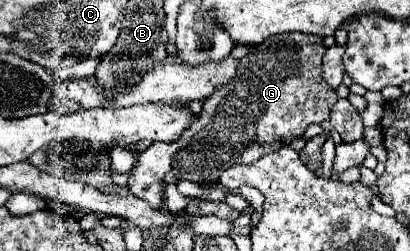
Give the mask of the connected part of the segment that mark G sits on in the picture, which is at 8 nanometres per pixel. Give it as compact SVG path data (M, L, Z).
M282 33L268 37L262 45L254 45L252 51L240 59L236 77L216 87L216 91L204 99L202 113L178 141L168 145L158 141L140 153L128 179L132 195L148 201L152 207L160 207L162 181L166 177L164 167L168 167L170 175L176 175L178 167L184 167L186 179L198 183L218 181L220 173L228 167L236 163L254 163L266 153L290 145L290 141L304 135L310 125L328 119L338 97L320 75L324 51L322 37L306 33Z

